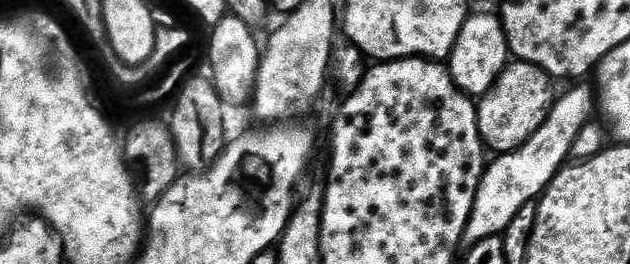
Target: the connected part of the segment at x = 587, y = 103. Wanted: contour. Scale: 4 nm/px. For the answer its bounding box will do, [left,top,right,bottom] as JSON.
[464,85,594,248]

